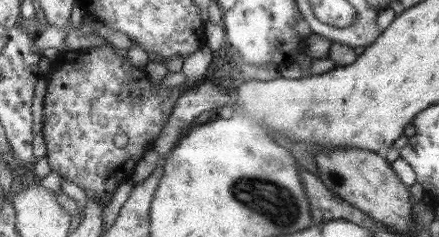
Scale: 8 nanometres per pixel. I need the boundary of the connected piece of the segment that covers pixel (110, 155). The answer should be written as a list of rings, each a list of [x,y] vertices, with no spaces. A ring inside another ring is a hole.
[[[110,43],[60,53],[59,59],[52,62],[48,81],[43,129],[53,171],[80,186],[88,200],[97,199],[104,211],[111,203],[118,185],[131,178],[137,164],[147,154],[147,147],[153,146],[156,137],[160,137],[164,124],[168,122],[181,96],[180,86],[167,87],[162,82],[154,85],[143,67],[134,67],[127,57],[118,56]],[[121,133],[128,136],[126,147],[116,147],[114,143],[114,137]]]

